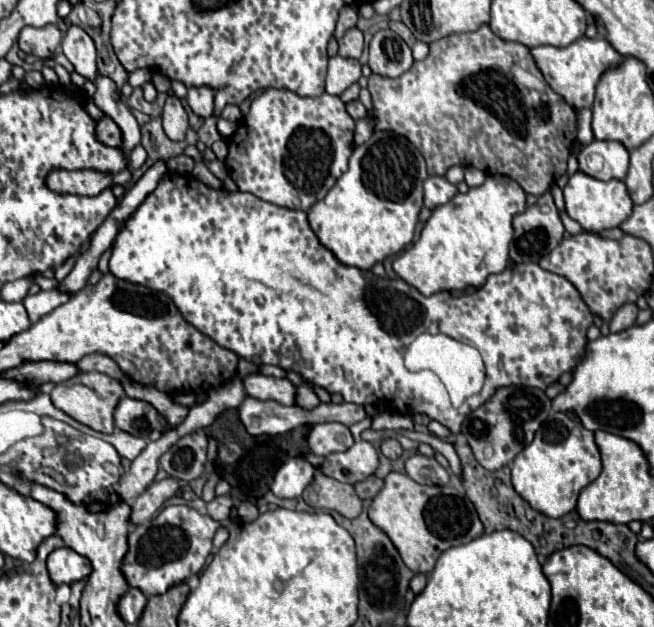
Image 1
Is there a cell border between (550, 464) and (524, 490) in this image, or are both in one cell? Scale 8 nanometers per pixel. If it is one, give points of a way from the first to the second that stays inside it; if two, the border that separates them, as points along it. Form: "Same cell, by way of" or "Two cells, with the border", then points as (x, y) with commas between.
Same cell, by way of (533, 497)

